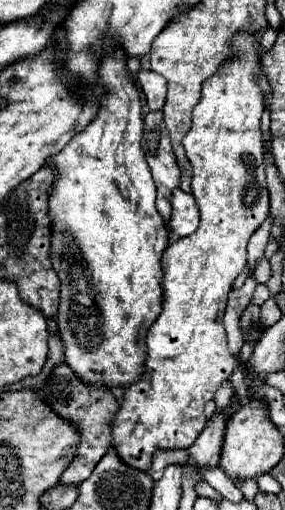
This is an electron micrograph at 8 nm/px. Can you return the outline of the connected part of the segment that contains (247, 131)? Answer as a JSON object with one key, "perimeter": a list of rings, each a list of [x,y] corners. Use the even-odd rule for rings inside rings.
{"perimeter":[[[237,33],[235,39],[233,39],[233,49],[235,49],[235,57],[231,61],[227,61],[223,65],[223,69],[203,85],[203,97],[201,97],[199,105],[193,109],[193,127],[191,127],[191,131],[183,139],[183,147],[185,147],[187,159],[189,159],[189,163],[193,167],[193,183],[191,183],[191,189],[193,189],[193,197],[195,197],[195,201],[199,205],[199,211],[201,211],[201,223],[199,223],[199,229],[195,233],[173,241],[167,247],[165,255],[163,255],[163,267],[165,267],[163,289],[165,289],[165,299],[163,299],[163,311],[161,311],[159,319],[147,331],[147,361],[145,361],[145,373],[143,373],[143,377],[137,383],[133,383],[133,385],[129,385],[125,389],[123,405],[121,405],[121,409],[117,411],[117,415],[111,421],[111,437],[113,437],[113,449],[115,449],[115,453],[119,455],[119,459],[123,463],[127,463],[129,467],[135,467],[139,471],[149,471],[151,457],[153,457],[153,453],[157,449],[189,449],[193,445],[193,441],[197,439],[197,435],[203,431],[203,427],[207,423],[207,417],[205,417],[204,411],[205,403],[215,397],[215,391],[219,389],[219,385],[227,377],[231,377],[233,369],[237,367],[237,361],[235,361],[235,357],[231,355],[231,351],[227,347],[227,335],[225,335],[225,327],[223,327],[223,313],[225,313],[225,305],[227,305],[227,295],[233,289],[233,281],[237,279],[237,275],[247,265],[247,241],[249,241],[249,237],[259,229],[259,225],[269,215],[269,191],[267,191],[267,181],[265,181],[263,143],[261,143],[261,129],[259,129],[259,123],[261,123],[261,115],[265,111],[265,105],[263,105],[263,91],[255,83],[255,77],[263,73],[261,71],[261,55],[259,55],[261,45],[257,41],[257,35]]]}

